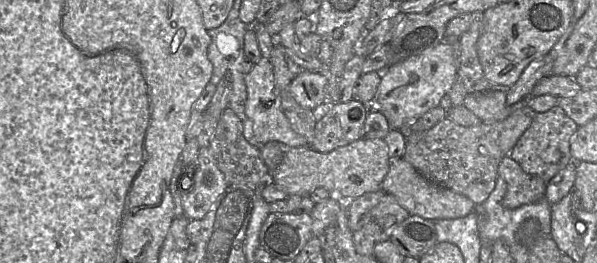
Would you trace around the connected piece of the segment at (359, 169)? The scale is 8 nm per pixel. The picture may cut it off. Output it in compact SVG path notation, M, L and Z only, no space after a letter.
M361 138L328 153L318 152L311 146L292 147L272 172L272 182L289 196L310 195L315 189L324 187L346 203L365 193L381 190L390 163L388 145L378 138Z

